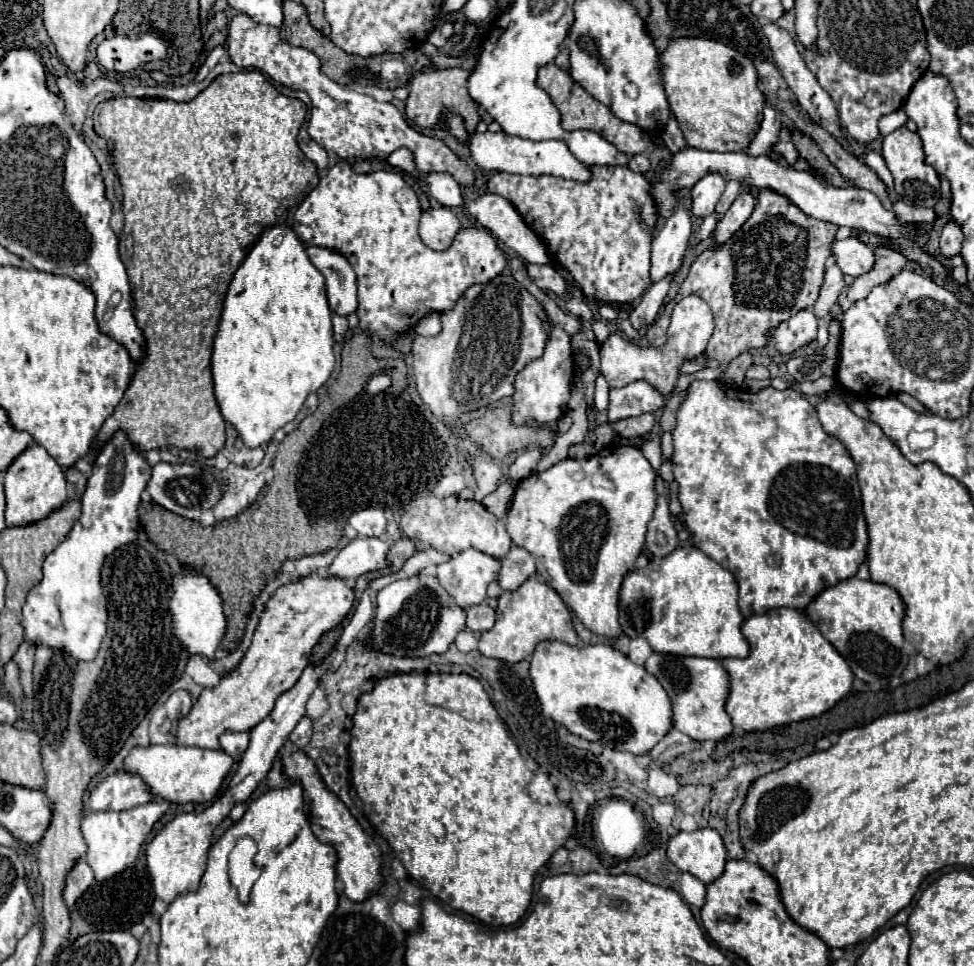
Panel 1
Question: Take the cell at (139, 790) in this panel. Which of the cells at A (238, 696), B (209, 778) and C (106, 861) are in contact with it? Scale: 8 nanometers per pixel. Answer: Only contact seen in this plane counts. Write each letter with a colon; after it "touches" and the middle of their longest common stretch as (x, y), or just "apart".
A: apart
B: touches (142, 779)
C: touches (120, 810)

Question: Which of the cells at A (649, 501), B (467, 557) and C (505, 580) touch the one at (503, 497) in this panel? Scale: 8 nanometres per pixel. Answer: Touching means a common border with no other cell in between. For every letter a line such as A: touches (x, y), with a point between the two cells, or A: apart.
A: touches (510, 504)
B: apart
C: apart

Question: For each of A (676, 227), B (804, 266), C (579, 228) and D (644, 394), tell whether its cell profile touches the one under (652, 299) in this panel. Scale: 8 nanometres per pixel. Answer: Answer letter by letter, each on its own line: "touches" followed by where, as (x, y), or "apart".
A: touches (663, 277)
B: touches (655, 319)
C: touches (642, 294)
D: apart

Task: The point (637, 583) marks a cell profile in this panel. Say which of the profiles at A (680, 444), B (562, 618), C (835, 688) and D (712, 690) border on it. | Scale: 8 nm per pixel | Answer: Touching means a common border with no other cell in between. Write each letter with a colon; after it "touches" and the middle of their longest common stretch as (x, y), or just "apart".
A: touches (726, 569)
B: apart
C: touches (746, 641)
D: touches (687, 655)

